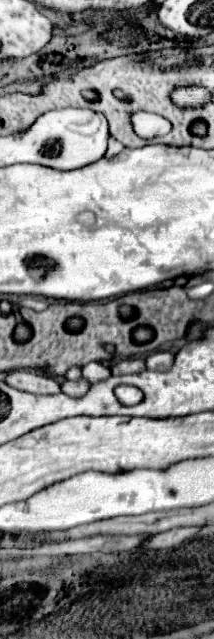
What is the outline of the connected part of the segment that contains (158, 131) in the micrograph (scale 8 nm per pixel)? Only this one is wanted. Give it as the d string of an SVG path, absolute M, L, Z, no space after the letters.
M137 112L131 116L133 129L141 138L161 138L171 132L171 122L159 114Z

